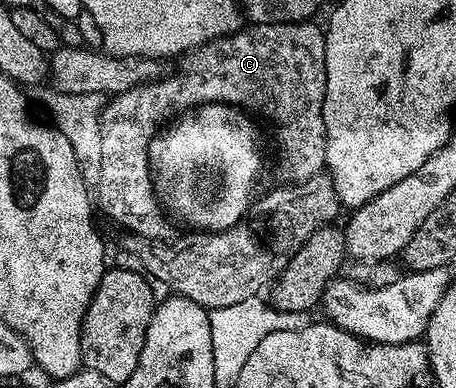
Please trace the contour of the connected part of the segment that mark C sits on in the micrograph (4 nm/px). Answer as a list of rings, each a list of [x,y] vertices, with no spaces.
[[[314,21],[306,22],[256,22],[246,28],[240,28],[234,34],[223,38],[214,38],[195,49],[187,51],[178,59],[179,74],[160,76],[154,82],[144,86],[134,86],[125,92],[114,95],[104,105],[100,116],[102,139],[101,173],[98,175],[97,206],[104,210],[113,221],[127,232],[134,232],[154,238],[164,237],[163,229],[167,222],[165,211],[157,197],[153,185],[153,171],[147,157],[147,148],[156,137],[158,122],[166,123],[172,116],[203,106],[207,102],[228,102],[231,106],[252,108],[254,113],[271,125],[271,134],[275,137],[275,170],[279,173],[279,182],[294,184],[304,182],[320,173],[327,165],[327,133],[323,123],[323,105],[325,104],[325,40],[326,33],[315,27]]]

